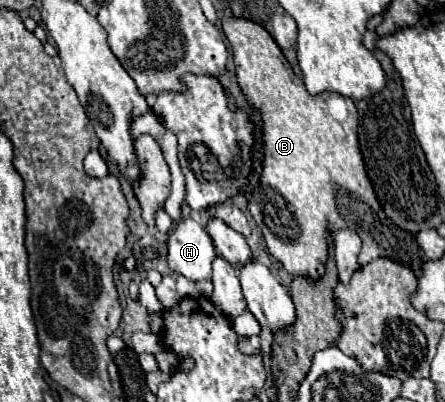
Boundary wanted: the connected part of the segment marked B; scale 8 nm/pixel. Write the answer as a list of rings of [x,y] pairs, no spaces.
[[[224,18],[224,34],[234,50],[238,84],[262,120],[262,174],[248,210],[260,226],[268,252],[292,276],[318,278],[326,262],[326,228],[352,228],[362,238],[358,262],[364,266],[378,256],[408,264],[420,276],[422,252],[416,240],[392,224],[372,192],[358,148],[358,114],[348,97],[338,93],[312,96],[294,74],[274,38],[246,18]]]

